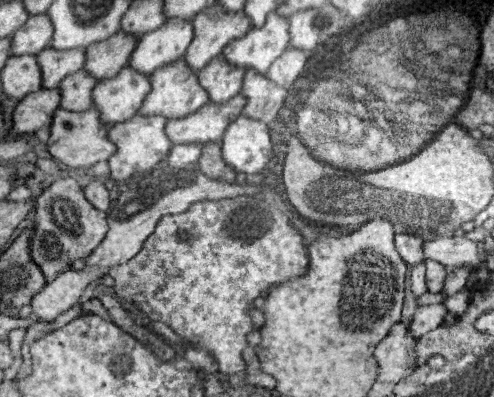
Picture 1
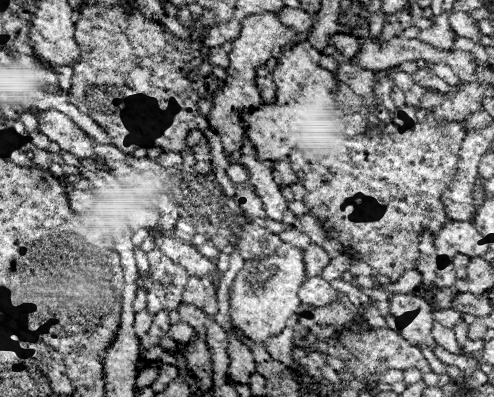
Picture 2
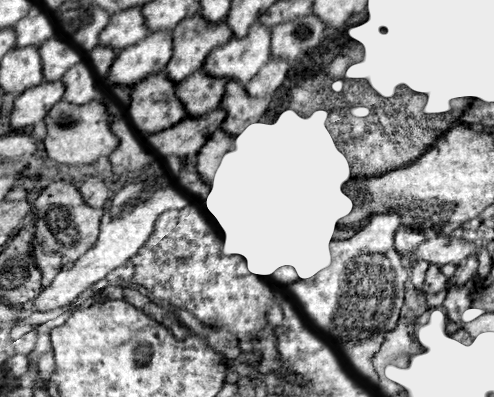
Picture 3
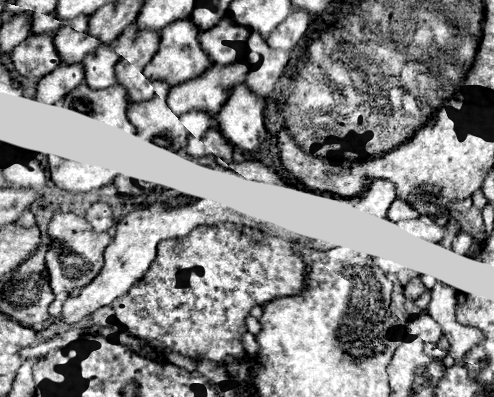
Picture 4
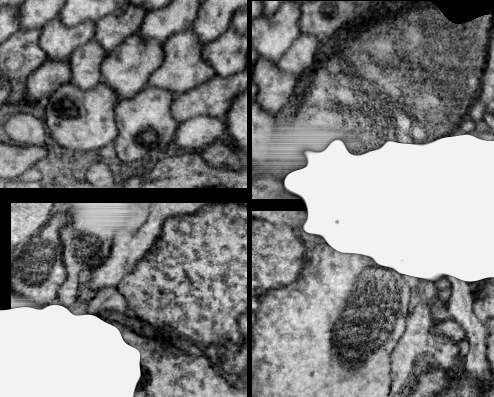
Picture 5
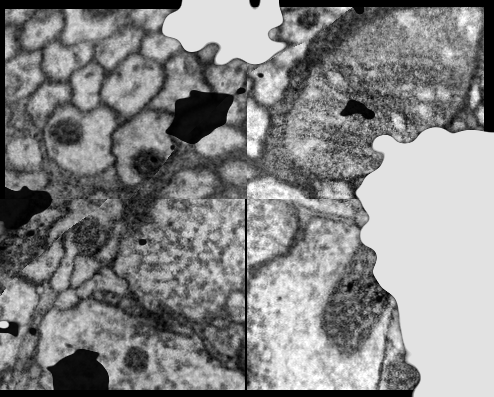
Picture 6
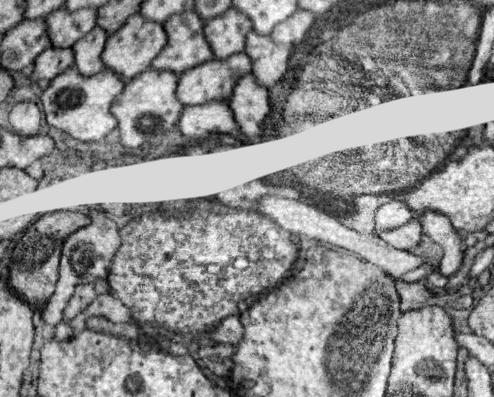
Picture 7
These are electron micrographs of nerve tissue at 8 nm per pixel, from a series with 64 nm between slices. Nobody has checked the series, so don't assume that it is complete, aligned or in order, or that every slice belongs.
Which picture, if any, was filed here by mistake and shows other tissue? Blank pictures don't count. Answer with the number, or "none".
2

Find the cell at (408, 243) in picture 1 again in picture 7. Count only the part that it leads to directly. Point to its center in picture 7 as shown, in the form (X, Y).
(408, 236)

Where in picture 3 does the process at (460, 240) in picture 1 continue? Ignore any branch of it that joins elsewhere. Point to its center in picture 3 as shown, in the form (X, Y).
(440, 251)

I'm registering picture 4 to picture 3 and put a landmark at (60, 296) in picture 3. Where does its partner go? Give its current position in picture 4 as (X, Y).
(67, 319)

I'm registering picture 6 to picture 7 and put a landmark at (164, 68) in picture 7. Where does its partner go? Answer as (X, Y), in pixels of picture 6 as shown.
(165, 104)

